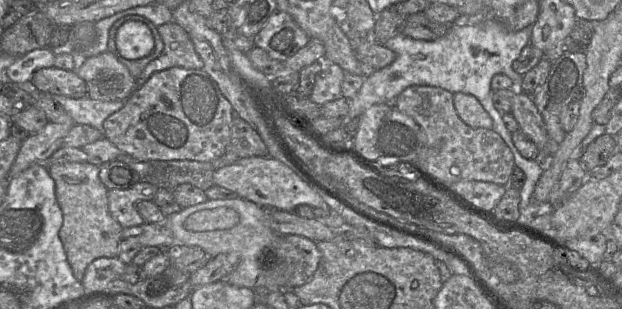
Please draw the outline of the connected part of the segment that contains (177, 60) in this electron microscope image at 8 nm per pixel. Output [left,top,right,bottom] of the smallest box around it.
[138,21,203,86]

